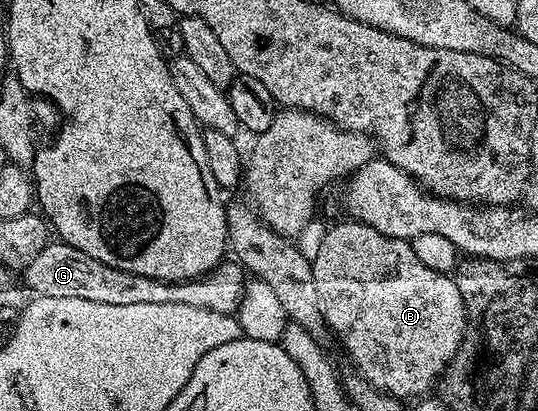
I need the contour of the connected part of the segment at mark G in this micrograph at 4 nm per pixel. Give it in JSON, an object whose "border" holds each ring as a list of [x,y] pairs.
{"border":[[[48,242],[26,268],[21,269],[22,280],[31,288],[34,296],[48,298],[84,298],[84,302],[104,302],[104,306],[137,306],[143,302],[176,302],[184,306],[200,306],[214,310],[216,314],[235,315],[242,303],[248,280],[245,268],[238,261],[226,260],[213,268],[207,276],[198,280],[186,280],[182,284],[169,284],[140,274],[128,274],[128,270],[116,270],[96,258],[88,258],[84,250],[61,242]]]}

